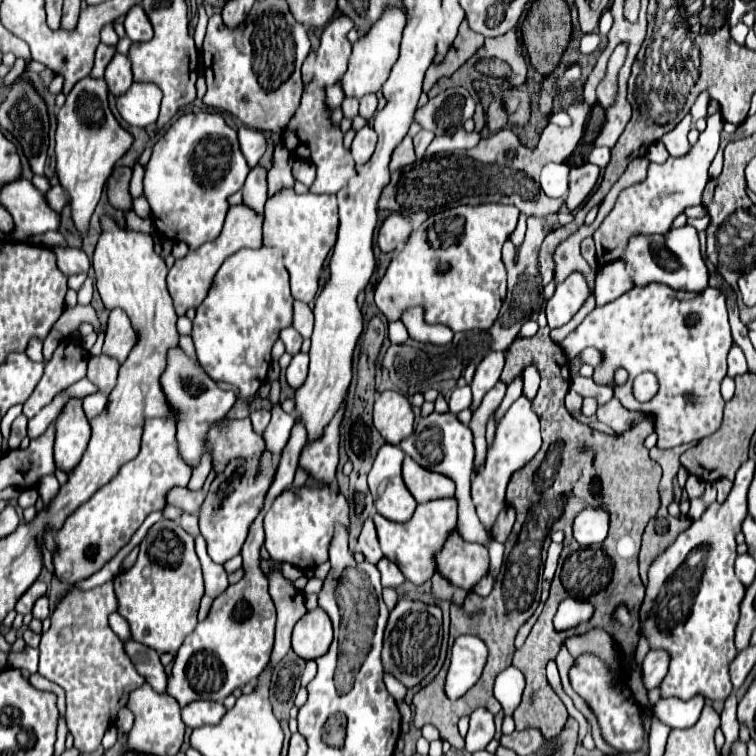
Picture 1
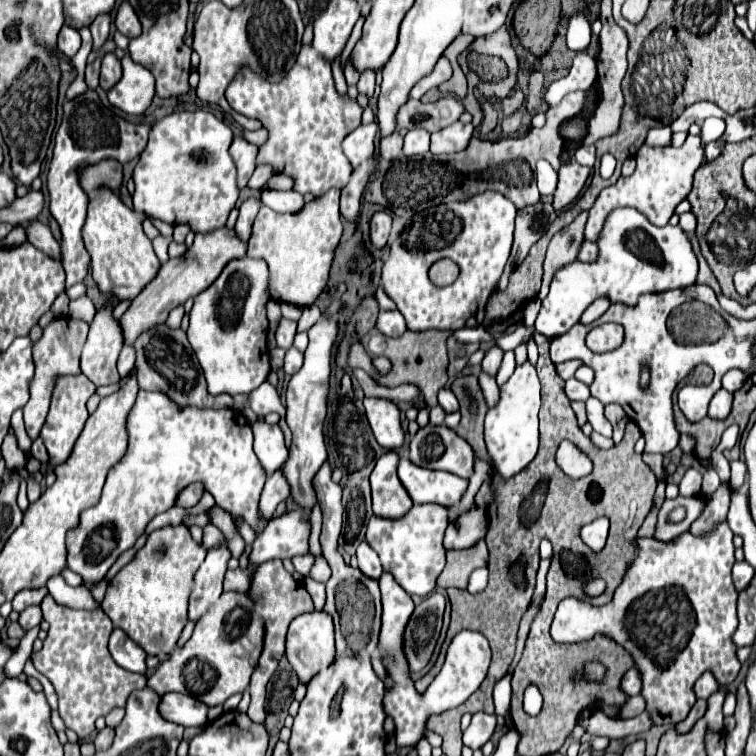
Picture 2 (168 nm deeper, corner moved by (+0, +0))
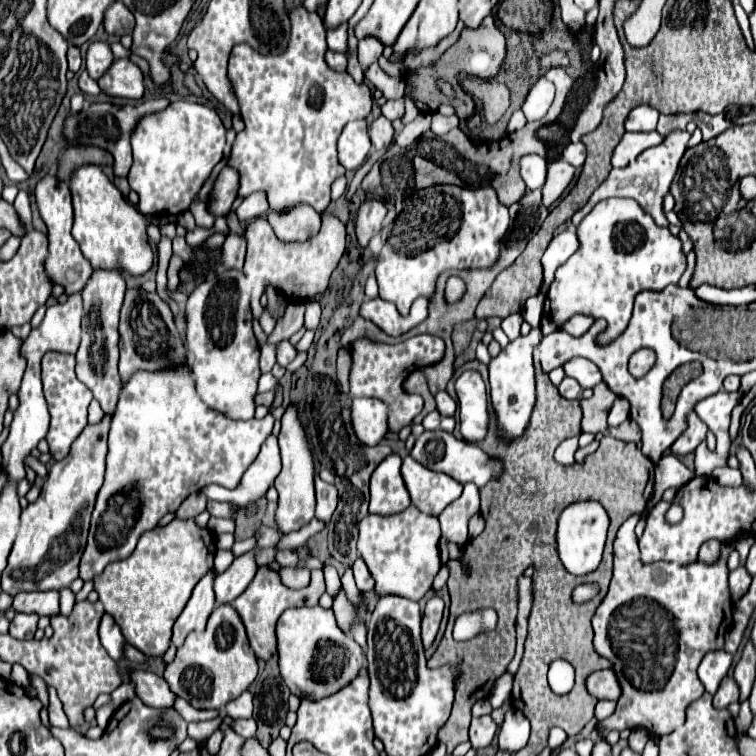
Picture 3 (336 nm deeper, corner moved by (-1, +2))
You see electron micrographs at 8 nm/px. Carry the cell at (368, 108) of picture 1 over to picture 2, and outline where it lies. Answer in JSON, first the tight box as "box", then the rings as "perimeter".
{"box":[357,70,375,96],"perimeter":[[[365,70],[365,74],[361,74],[359,82],[357,82],[357,88],[359,92],[367,94],[367,96],[373,96],[373,88],[375,88],[375,72],[373,70]]]}

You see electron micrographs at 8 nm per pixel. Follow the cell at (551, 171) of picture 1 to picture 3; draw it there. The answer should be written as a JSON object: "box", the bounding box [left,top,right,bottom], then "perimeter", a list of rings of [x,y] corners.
{"box":[520,154,548,190],"perimeter":[[[528,154],[520,160],[520,174],[522,174],[528,190],[542,188],[542,184],[546,182],[546,172],[548,172],[548,162],[542,156]]]}

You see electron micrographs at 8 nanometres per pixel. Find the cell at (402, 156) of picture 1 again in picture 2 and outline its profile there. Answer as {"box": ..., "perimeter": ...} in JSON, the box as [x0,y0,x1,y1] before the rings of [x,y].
{"box":[381,132,403,162],"perimeter":[[[399,132],[381,138],[381,158],[385,158],[387,162],[399,158],[401,150],[403,150],[403,136],[399,136]]]}

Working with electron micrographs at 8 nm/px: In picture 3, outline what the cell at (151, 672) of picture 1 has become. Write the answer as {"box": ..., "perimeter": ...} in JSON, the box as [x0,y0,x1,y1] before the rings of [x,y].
{"box":[100,614,124,660],"perimeter":[[[104,614],[102,618],[102,624],[100,624],[100,640],[102,640],[102,646],[106,648],[106,652],[116,660],[124,660],[124,636],[118,628],[118,624],[114,622],[114,618],[110,614]]]}

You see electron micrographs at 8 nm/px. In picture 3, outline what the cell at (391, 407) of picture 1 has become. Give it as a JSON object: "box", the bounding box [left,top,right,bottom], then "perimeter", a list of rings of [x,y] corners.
{"box":[352,398,390,446],"perimeter":[[[354,398],[352,420],[356,436],[370,446],[376,446],[388,434],[390,406],[378,398]]]}

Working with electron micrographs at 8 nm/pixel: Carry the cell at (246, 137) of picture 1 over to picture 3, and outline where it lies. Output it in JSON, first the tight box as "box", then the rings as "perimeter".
{"box":[210,166,240,216],"perimeter":[[[224,166],[214,182],[214,202],[210,204],[210,212],[214,216],[226,216],[232,208],[232,202],[238,196],[238,188],[240,188],[240,180],[238,180],[238,170]]]}

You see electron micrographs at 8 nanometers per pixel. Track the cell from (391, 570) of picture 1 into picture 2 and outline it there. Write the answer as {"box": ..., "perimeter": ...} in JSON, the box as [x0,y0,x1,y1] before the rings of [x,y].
{"box":[379,572,491,748],"perimeter":[[[383,572],[383,576],[379,578],[379,586],[381,586],[381,602],[383,602],[379,656],[381,656],[381,662],[387,670],[387,678],[391,682],[391,688],[385,690],[383,706],[385,706],[385,714],[389,718],[393,718],[393,722],[395,722],[397,748],[401,748],[401,746],[415,748],[419,744],[419,740],[423,738],[425,724],[427,724],[429,716],[443,714],[445,710],[457,708],[481,686],[481,682],[487,676],[491,650],[489,650],[489,642],[483,638],[483,634],[471,632],[471,630],[459,632],[450,643],[445,662],[439,674],[435,676],[433,684],[423,694],[417,692],[413,686],[411,674],[409,674],[409,666],[405,662],[405,654],[401,650],[401,634],[405,630],[405,622],[409,622],[409,618],[413,614],[415,604],[411,600],[411,596],[391,578],[389,572]]]}

